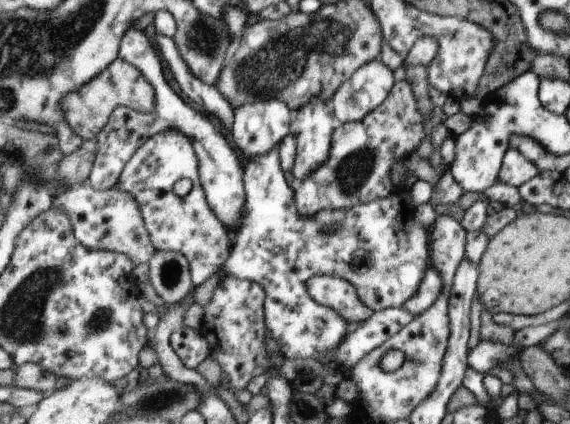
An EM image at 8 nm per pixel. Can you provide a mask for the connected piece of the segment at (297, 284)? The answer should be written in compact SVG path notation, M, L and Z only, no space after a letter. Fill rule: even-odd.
M273 149L271 152L265 153L263 156L258 156L253 161L245 162L244 166L244 185L246 192L246 201L244 206L244 217L241 220L241 226L235 232L234 242L232 244L232 254L224 262L224 266L220 268L220 282L223 282L227 277L235 277L243 279L245 281L251 281L259 283L267 292L266 295L266 320L268 324L269 336L271 336L279 346L283 356L287 358L305 358L305 360L311 360L314 358L319 362L326 362L328 352L339 348L343 343L348 332L348 321L344 319L343 314L339 314L334 308L327 305L319 304L316 300L313 300L305 288L305 282L309 278L313 278L315 275L326 274L329 276L337 276L337 278L343 278L349 281L349 284L355 288L359 294L360 300L367 308L373 311L379 309L386 309L391 307L401 307L403 303L407 302L419 288L421 280L424 276L424 272L428 268L428 230L429 228L422 228L418 223L415 223L412 219L412 213L414 206L411 205L409 189L399 186L392 191L392 194L386 196L384 199L375 199L374 201L353 205L346 210L333 211L332 209L321 211L313 217L302 217L295 204L295 185L289 185L285 174L283 174L283 168L281 168L281 162L279 162L279 150Z

